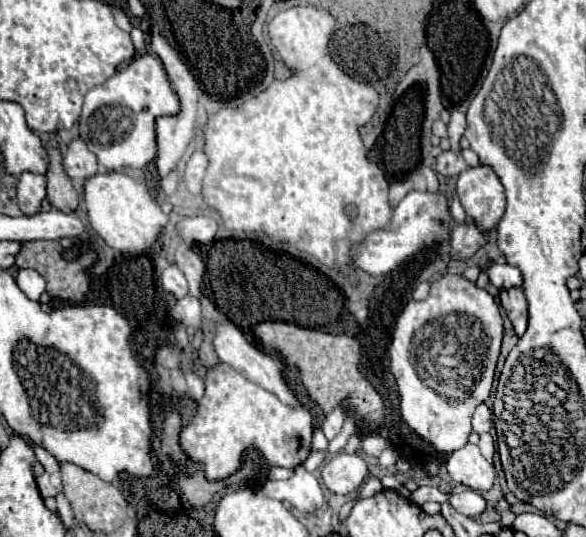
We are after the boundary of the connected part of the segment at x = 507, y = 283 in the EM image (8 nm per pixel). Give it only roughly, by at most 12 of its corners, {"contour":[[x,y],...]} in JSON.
{"contour":[[512,265],[486,269],[494,287],[522,287],[522,273]]}

